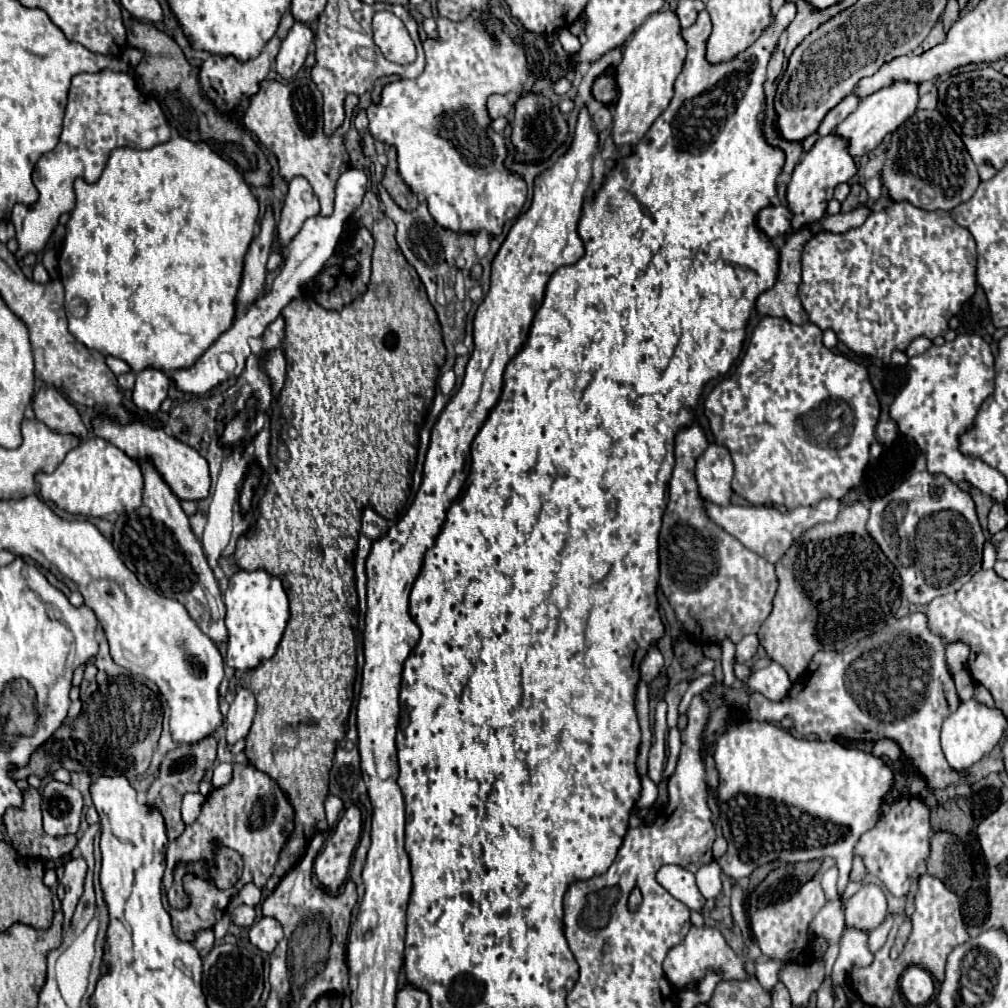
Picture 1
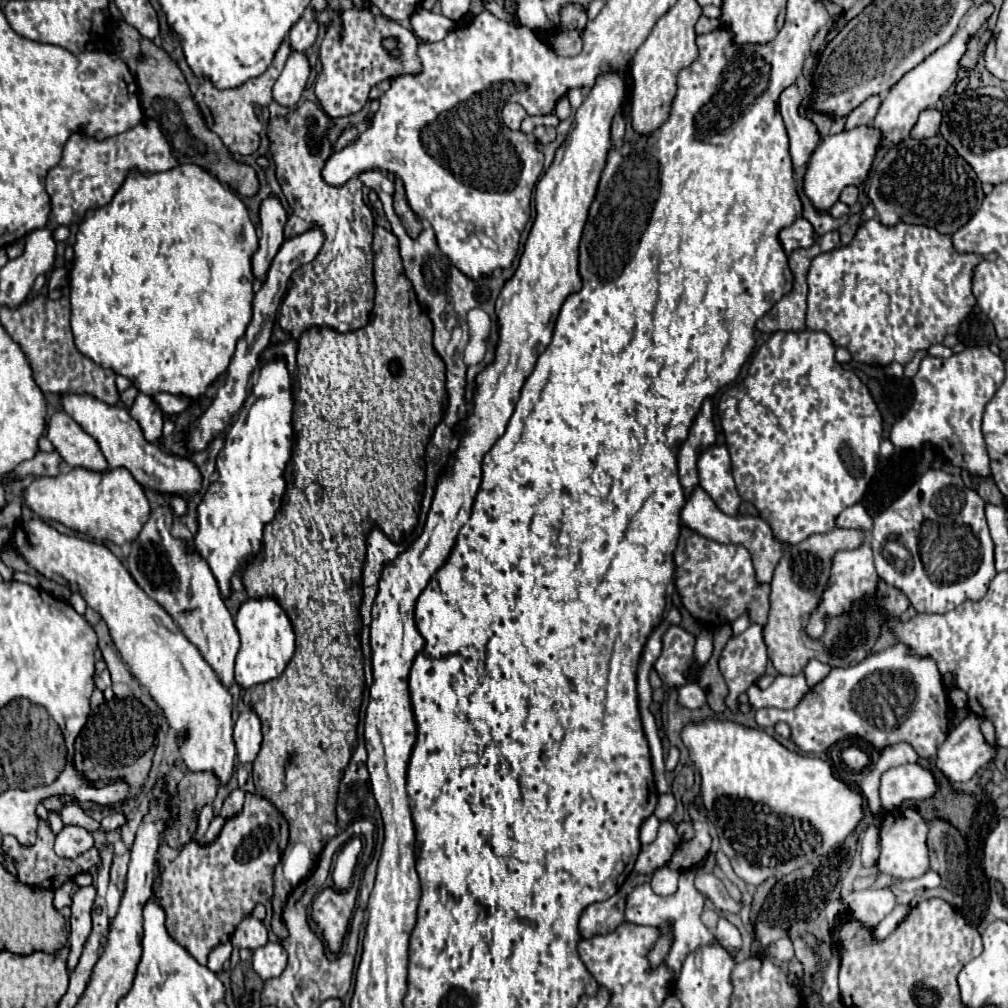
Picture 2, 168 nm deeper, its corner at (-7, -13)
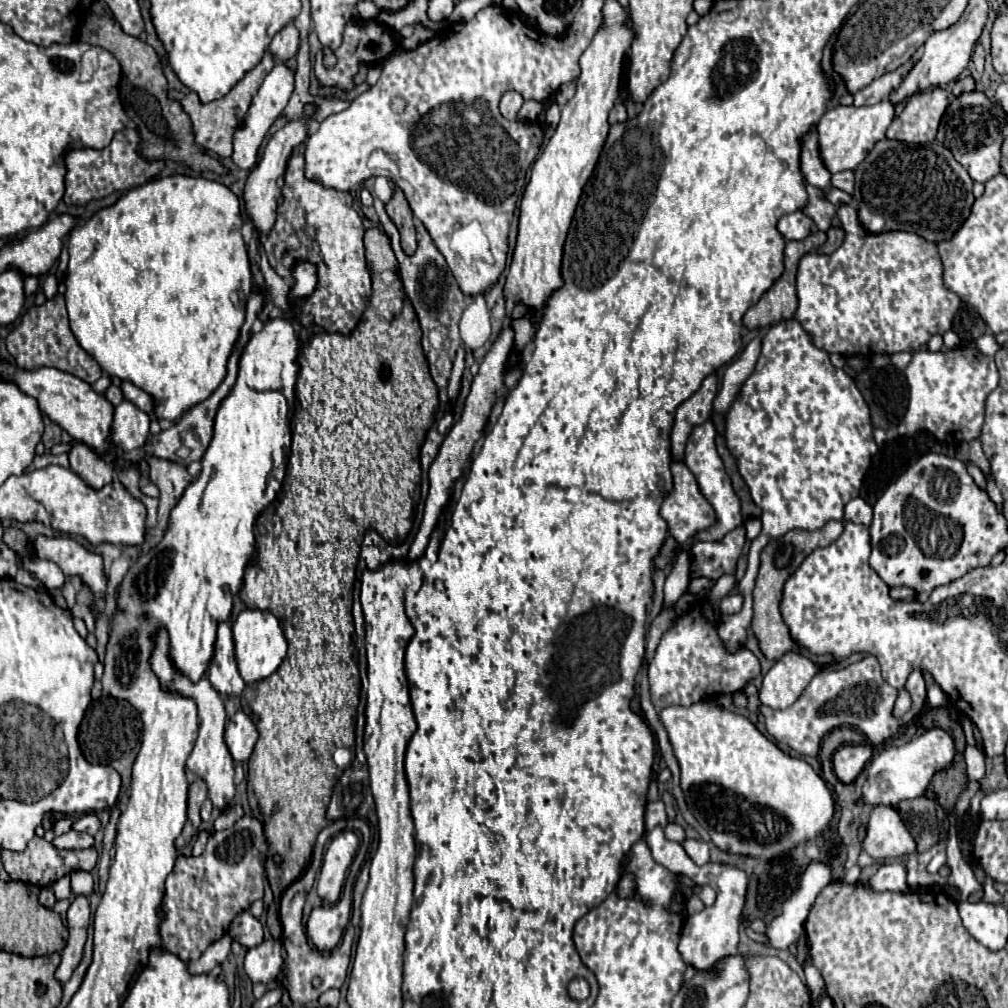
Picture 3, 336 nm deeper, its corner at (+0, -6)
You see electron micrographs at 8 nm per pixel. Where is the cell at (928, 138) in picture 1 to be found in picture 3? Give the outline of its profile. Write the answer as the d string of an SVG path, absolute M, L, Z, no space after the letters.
M883 139L879 141L873 151L865 157L865 161L855 169L855 201L859 203L859 219L871 233L883 233L883 231L911 231L921 235L927 241L939 243L947 237L953 237L953 233L963 225L963 221L969 217L971 205L975 201L973 197L973 179L969 173L955 161L953 153L943 147L941 143L905 143L905 141L893 141Z

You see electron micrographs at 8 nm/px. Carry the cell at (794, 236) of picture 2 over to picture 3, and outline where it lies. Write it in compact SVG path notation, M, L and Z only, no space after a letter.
M795 211L785 215L777 227L787 241L803 241L811 233L813 221L803 211Z

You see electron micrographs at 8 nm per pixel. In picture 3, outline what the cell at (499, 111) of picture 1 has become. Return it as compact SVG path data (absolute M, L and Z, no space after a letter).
M509 91L509 93L503 95L499 109L501 109L501 115L505 119L513 121L513 119L517 119L517 113L519 113L521 105L523 105L523 97L519 93L515 93L515 91Z

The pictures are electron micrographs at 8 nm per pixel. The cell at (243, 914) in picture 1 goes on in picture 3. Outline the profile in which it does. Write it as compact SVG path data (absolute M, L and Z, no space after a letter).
M243 911L233 919L229 927L229 935L249 949L259 945L259 941L263 941L263 927L259 919L255 919L249 911Z

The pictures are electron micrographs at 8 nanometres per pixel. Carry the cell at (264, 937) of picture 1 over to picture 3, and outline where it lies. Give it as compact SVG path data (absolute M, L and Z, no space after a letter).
M267 939L251 947L245 955L245 973L253 983L271 983L275 981L283 965L281 945L275 939Z

